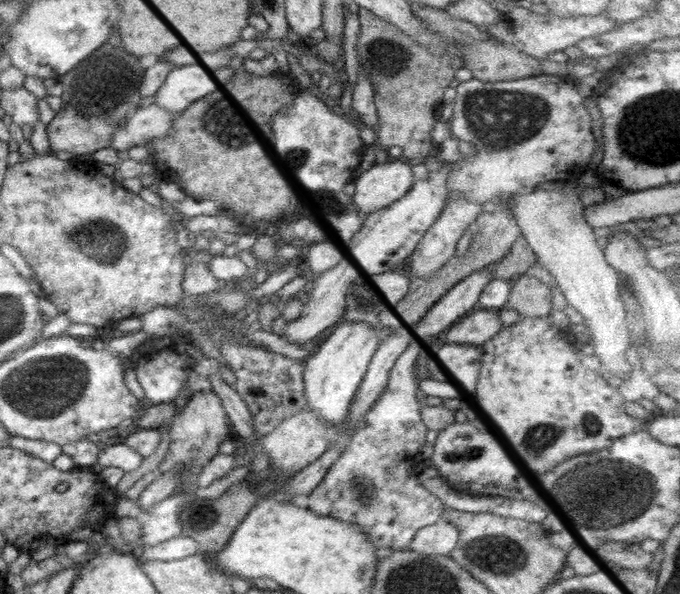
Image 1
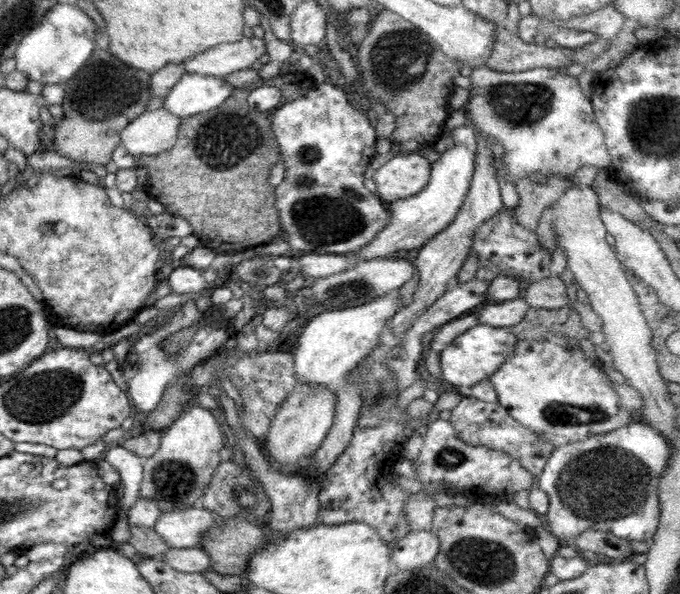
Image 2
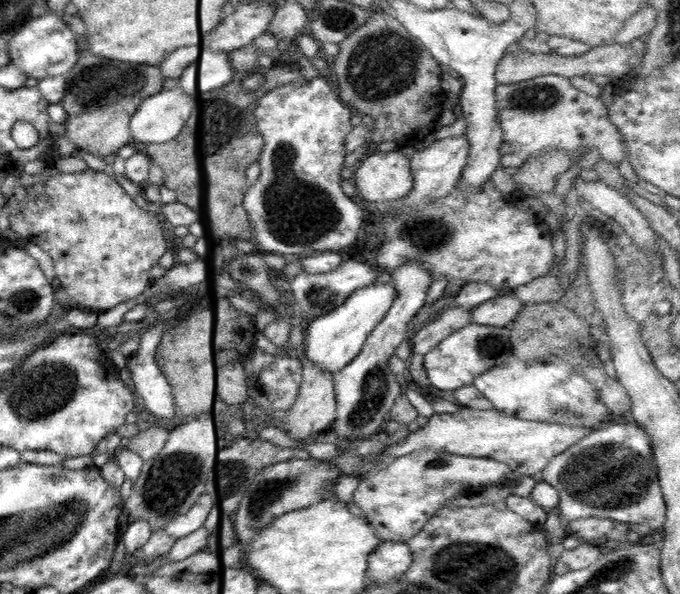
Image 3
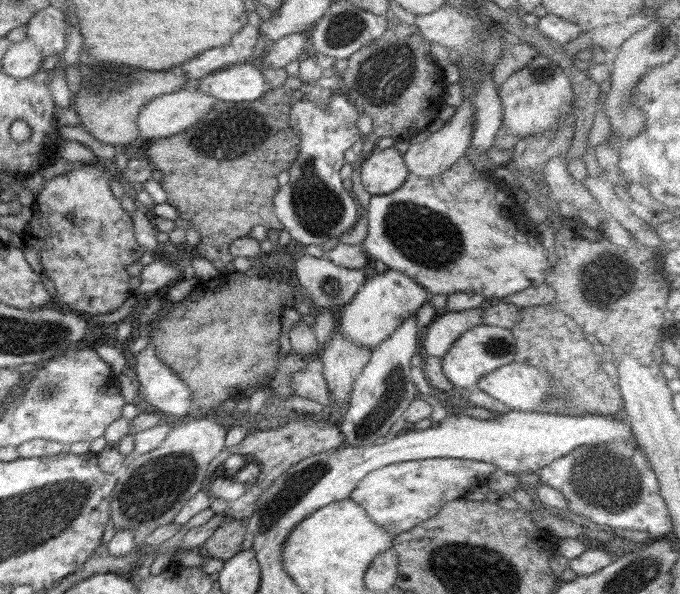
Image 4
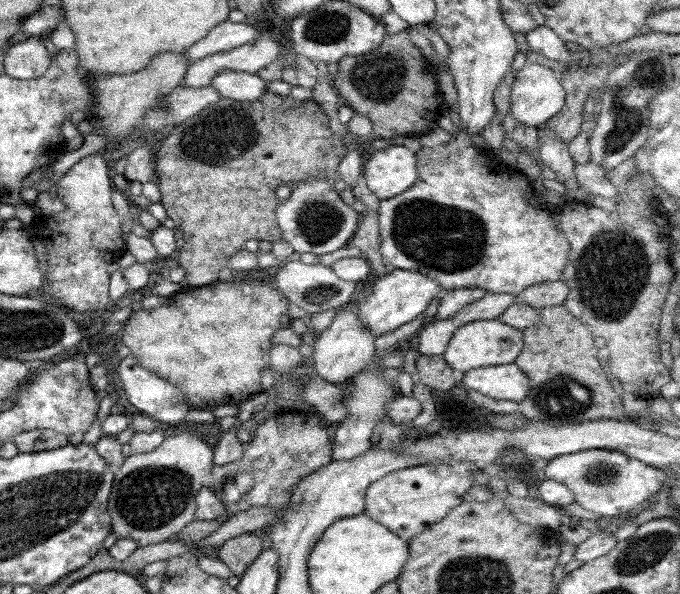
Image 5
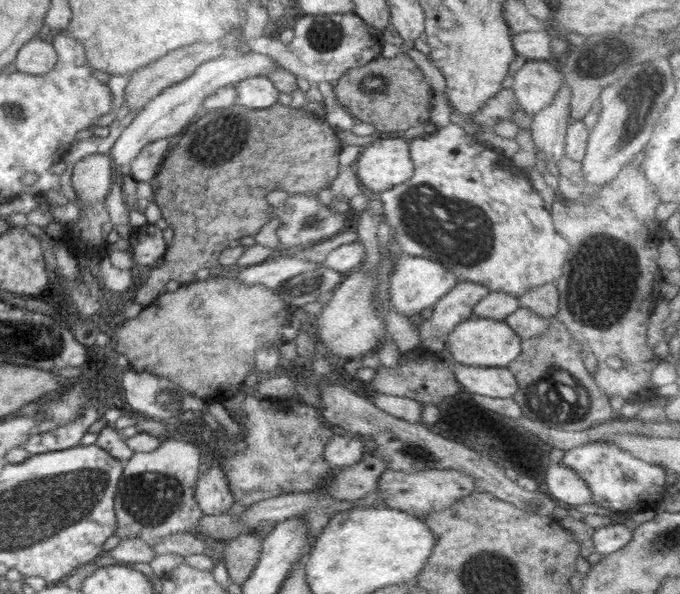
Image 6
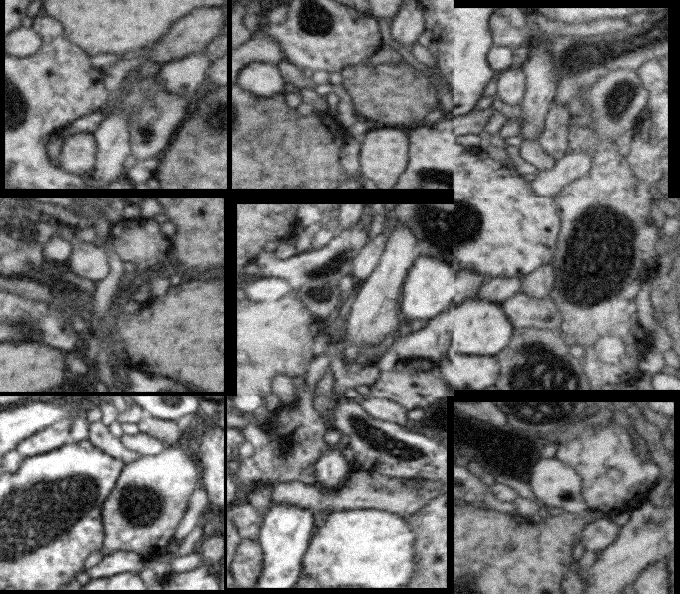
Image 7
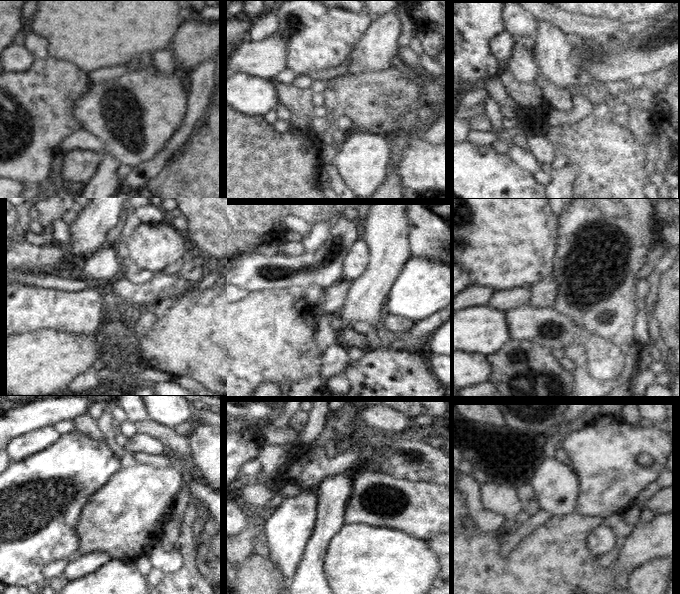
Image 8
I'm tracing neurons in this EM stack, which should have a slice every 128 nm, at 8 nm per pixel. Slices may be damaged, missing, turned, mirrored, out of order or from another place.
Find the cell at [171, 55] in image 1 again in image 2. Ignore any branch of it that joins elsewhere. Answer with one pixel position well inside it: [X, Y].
[223, 59]

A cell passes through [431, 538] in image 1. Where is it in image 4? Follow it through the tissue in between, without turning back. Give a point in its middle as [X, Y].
[380, 574]

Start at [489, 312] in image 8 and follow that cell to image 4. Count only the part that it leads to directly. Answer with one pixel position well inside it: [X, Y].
[480, 351]

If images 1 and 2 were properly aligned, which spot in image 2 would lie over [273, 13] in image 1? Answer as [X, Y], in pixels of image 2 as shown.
[278, 18]

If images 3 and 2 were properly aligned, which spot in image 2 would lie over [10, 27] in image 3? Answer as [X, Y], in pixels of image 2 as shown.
[27, 24]

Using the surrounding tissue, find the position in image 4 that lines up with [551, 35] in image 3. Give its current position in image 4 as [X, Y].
[552, 16]

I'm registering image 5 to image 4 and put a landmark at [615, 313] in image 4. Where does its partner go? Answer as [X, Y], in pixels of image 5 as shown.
[625, 314]

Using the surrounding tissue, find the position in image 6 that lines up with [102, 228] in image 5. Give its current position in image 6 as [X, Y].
[101, 231]

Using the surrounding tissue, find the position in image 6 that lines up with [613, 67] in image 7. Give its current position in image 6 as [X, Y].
[636, 63]

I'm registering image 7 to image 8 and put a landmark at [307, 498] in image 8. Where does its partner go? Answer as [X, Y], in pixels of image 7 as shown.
[302, 486]

